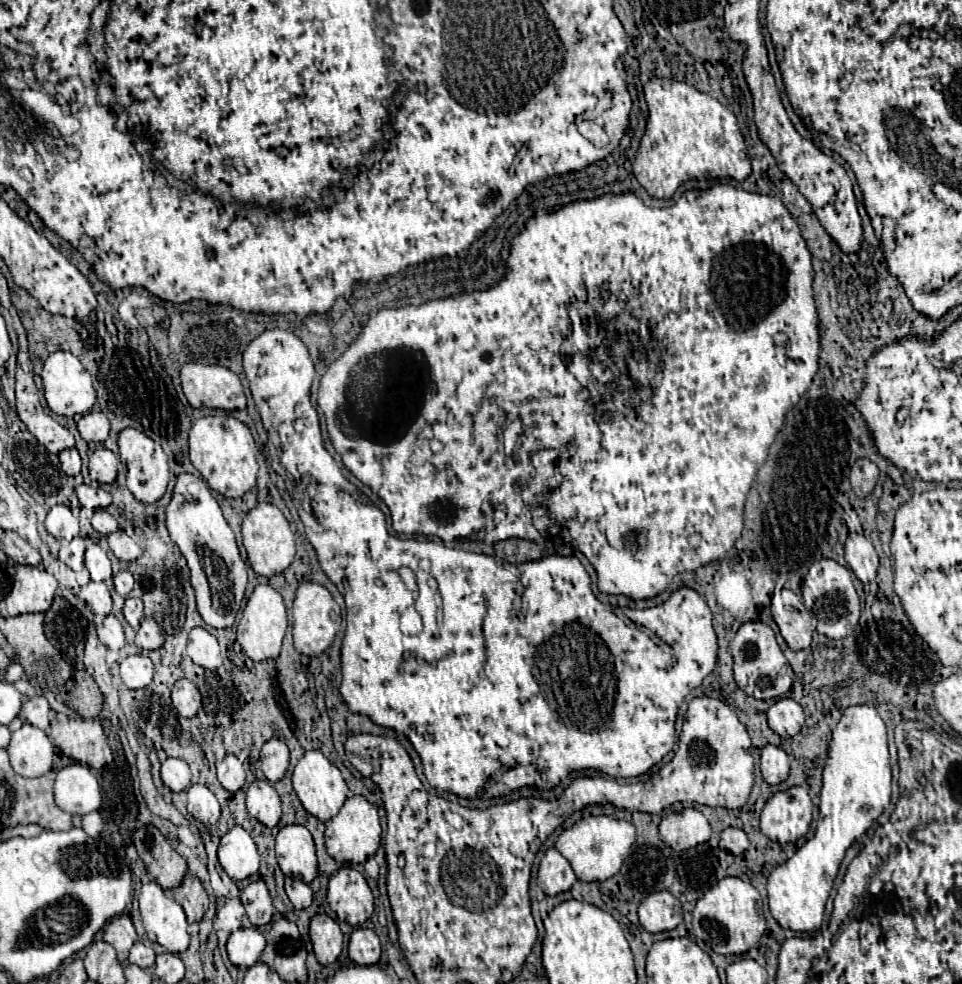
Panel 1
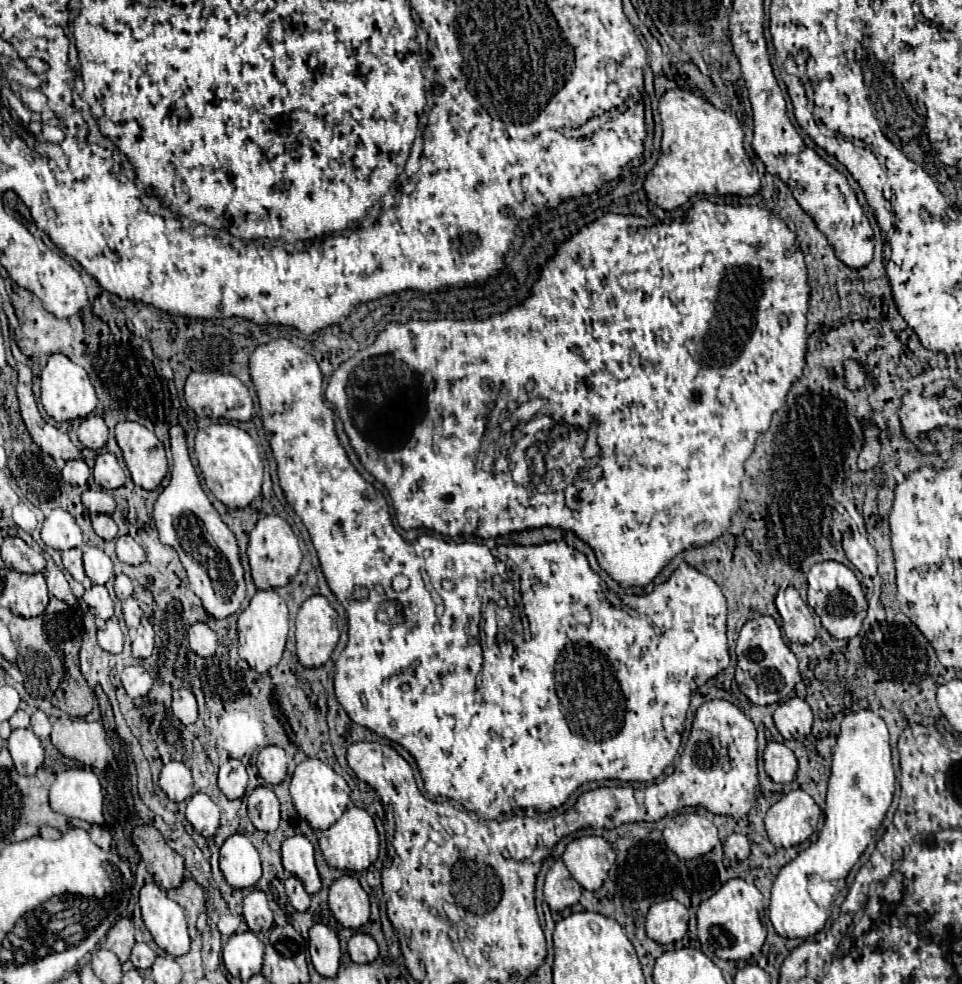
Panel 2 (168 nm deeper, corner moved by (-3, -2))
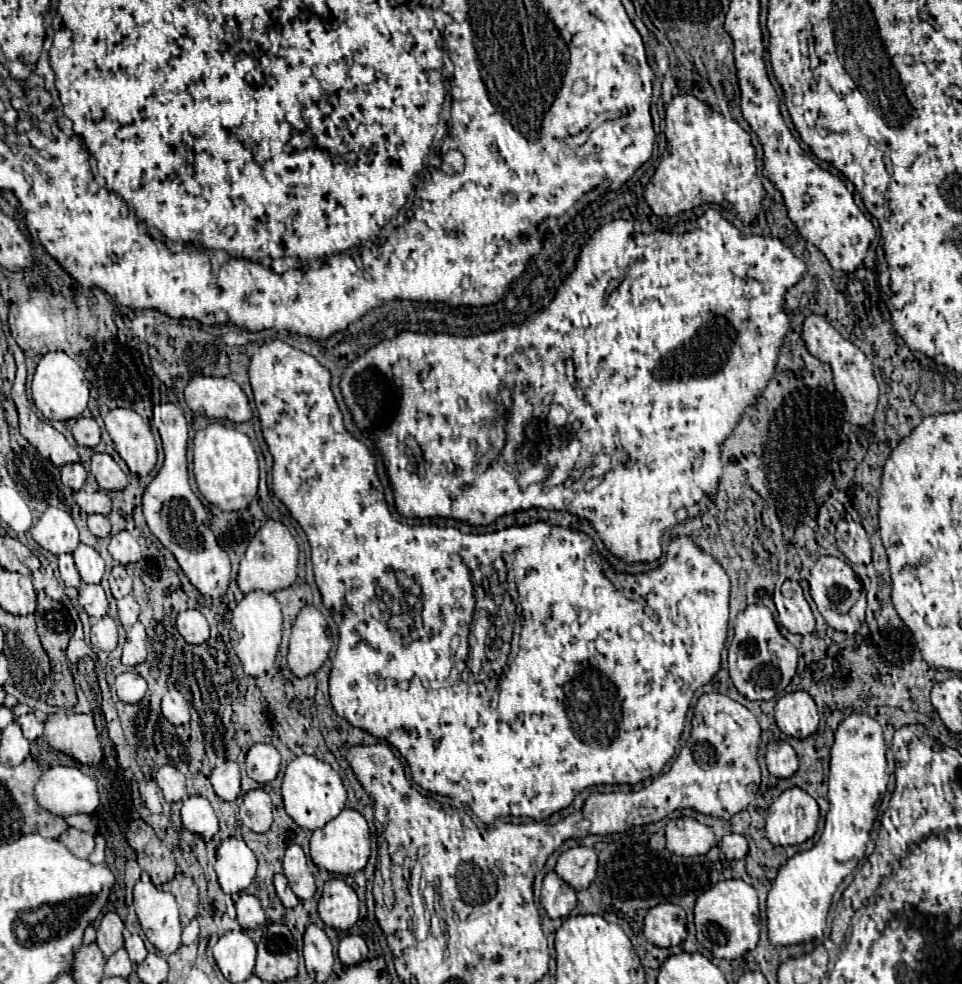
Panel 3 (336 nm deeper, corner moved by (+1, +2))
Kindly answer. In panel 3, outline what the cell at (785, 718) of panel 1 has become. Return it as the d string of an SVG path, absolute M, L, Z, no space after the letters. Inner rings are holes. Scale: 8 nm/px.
M805 691L787 693L775 705L775 721L785 735L797 739L809 737L819 725L815 701Z

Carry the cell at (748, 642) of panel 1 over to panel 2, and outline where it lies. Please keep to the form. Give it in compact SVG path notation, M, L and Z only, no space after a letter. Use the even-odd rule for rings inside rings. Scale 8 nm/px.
M769 615L751 619L743 625L737 639L735 653L737 653L735 681L751 703L757 703L757 705L779 703L793 691L795 683L801 679L797 657L785 645L779 625Z

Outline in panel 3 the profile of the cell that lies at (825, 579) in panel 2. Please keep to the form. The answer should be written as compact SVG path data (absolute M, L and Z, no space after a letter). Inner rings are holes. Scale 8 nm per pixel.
M821 557L811 569L809 587L811 587L811 597L829 627L849 635L859 631L859 627L865 621L865 589L855 571L845 561L837 557Z

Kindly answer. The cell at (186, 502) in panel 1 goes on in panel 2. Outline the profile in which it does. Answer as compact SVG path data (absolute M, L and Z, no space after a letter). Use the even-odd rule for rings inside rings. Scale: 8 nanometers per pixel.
M181 425L169 427L169 443L173 453L171 481L155 501L153 521L159 531L161 543L171 545L179 553L191 589L203 601L207 613L217 619L223 619L233 615L239 609L241 601L245 599L245 579L239 561L237 541L231 529L221 521L219 513L211 505L205 491L201 489L199 477L189 459L189 447Z

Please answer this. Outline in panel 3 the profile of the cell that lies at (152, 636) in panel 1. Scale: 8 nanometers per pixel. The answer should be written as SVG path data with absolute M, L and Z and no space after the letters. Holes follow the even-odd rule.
M137 621L129 631L127 631L127 641L123 645L123 655L121 661L123 665L139 665L147 657L147 633L145 627Z

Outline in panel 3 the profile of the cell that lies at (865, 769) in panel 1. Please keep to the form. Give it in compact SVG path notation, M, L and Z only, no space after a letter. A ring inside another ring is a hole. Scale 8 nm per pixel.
M851 713L835 731L829 767L829 811L821 839L807 851L787 859L767 897L767 929L773 945L795 945L823 935L833 893L865 855L869 831L889 783L885 739L877 719Z

